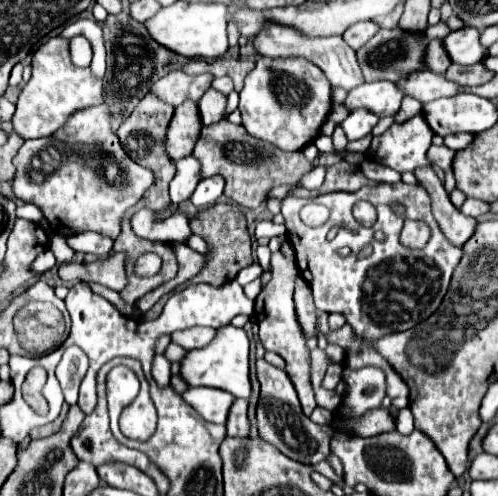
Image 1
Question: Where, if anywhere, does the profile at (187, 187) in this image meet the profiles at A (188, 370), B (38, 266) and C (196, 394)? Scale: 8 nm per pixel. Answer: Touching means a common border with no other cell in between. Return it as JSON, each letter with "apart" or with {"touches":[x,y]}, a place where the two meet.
{"A":"apart","B":"apart","C":"apart"}

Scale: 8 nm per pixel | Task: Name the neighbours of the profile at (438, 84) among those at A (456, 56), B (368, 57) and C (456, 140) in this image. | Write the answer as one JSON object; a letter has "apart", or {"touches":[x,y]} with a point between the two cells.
{"A":"apart","B":{"touches":[410,74]},"C":"apart"}

